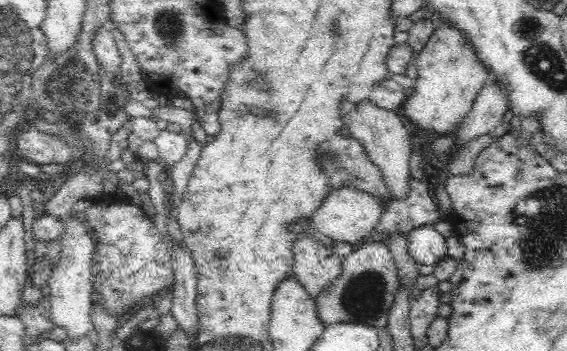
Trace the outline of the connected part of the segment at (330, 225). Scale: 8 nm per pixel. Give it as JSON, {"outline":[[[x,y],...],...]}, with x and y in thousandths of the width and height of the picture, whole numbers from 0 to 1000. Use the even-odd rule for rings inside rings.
{"outline":[[[605,530],[584,544],[584,553],[561,590],[549,630],[571,672],[578,672],[587,687],[596,684],[596,689],[624,698],[635,692],[646,672],[653,672],[668,638],[674,610],[667,564],[621,530]]]}

